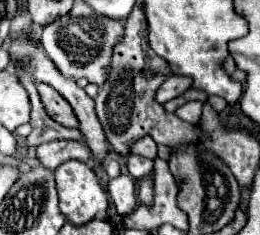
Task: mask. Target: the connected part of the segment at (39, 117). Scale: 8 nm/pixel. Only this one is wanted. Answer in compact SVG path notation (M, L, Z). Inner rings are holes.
M16 68L16 74L18 74L22 86L28 90L30 104L32 104L32 118L30 118L32 132L26 138L26 146L40 146L40 144L50 142L50 140L82 140L78 130L64 128L46 114L46 110L44 110L44 106L40 102L38 90L36 90L36 80L26 70Z

